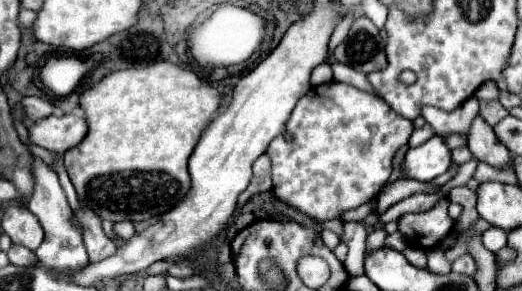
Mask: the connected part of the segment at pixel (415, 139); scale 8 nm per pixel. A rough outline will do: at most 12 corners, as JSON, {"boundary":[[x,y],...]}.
{"boundary":[[426,123],[415,128],[409,141],[409,148],[415,148],[434,135]]}

